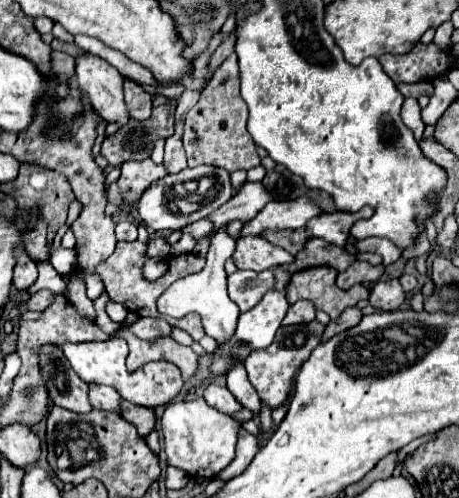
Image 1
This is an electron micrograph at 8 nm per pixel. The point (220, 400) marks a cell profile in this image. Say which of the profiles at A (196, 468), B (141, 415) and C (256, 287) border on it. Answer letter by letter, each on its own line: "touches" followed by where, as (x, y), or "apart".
A: touches (213, 406)
B: apart
C: apart

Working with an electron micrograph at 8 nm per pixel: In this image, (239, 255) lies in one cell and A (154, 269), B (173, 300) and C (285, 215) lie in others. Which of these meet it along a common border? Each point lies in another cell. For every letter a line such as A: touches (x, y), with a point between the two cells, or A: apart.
A: apart
B: touches (234, 248)
C: touches (251, 234)

